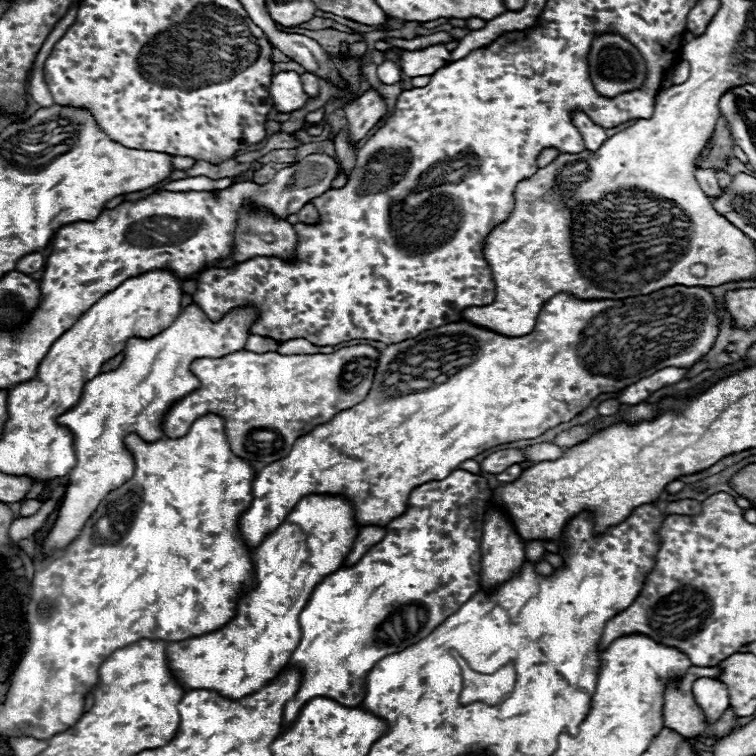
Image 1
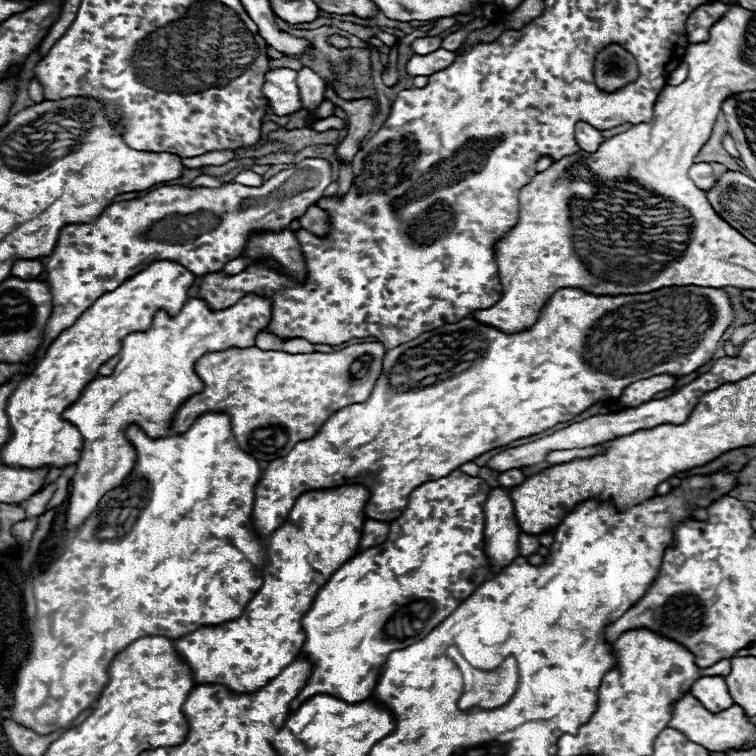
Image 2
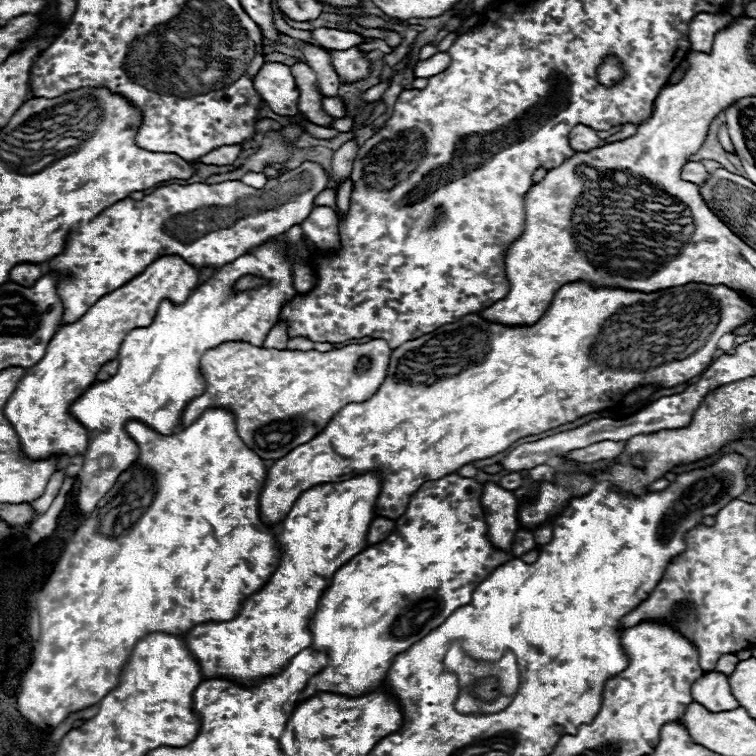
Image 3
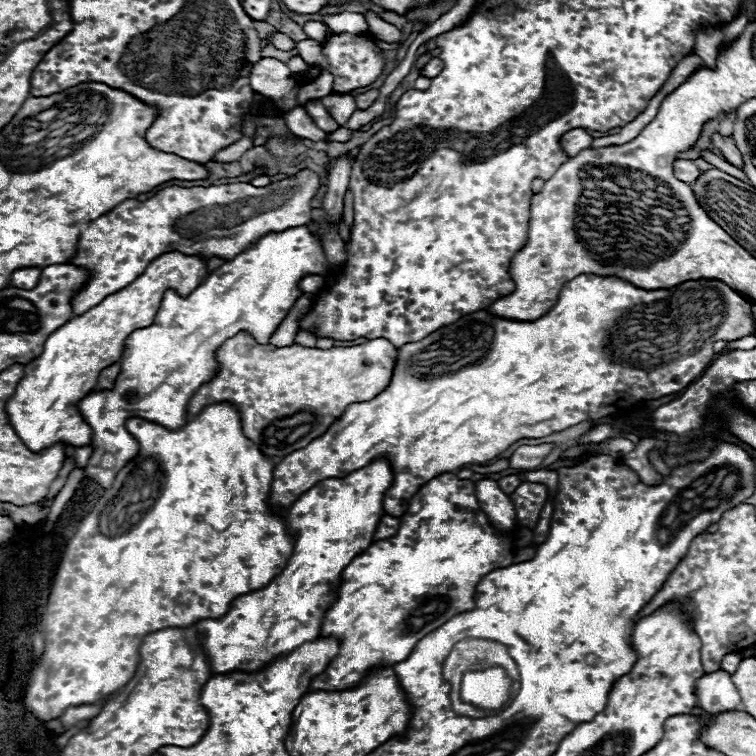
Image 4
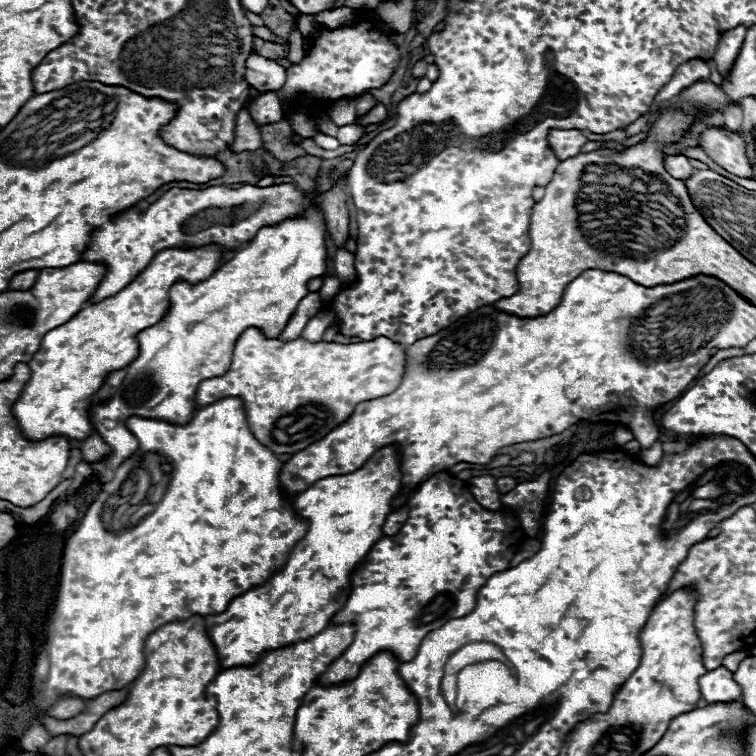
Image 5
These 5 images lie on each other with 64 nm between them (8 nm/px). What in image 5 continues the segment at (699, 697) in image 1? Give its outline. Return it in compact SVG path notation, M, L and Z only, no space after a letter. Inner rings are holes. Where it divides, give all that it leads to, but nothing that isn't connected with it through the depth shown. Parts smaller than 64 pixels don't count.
M720 666L716 670L710 670L704 676L700 676L698 686L700 686L702 700L706 704L734 702L742 696L740 686L732 678L732 672L728 672L724 666Z

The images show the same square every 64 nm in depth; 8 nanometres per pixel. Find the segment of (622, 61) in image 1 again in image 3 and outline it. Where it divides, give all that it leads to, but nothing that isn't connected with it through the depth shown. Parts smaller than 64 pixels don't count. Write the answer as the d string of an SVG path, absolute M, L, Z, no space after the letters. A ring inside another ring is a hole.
M608 56L596 70L598 74L598 82L602 86L614 86L618 84L622 78L624 78L624 70L622 70L622 64L616 56Z

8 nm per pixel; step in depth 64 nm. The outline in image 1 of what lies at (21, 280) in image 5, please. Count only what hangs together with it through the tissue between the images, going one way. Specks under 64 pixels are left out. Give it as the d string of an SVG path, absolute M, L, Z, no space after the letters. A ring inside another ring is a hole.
M32 252L32 254L28 254L16 262L16 270L20 270L22 274L38 272L38 270L42 270L42 266L44 266L42 252Z

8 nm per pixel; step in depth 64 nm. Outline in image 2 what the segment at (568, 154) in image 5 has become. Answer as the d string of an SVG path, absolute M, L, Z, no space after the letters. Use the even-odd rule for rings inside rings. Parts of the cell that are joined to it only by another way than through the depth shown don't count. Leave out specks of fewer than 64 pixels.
M578 122L576 124L576 140L582 150L586 152L596 152L596 148L604 142L604 136L600 130L590 126L588 122Z

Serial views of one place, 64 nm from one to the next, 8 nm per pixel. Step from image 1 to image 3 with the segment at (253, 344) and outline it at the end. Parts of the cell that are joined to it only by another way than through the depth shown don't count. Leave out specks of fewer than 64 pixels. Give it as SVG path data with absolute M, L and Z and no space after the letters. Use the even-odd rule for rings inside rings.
M276 324L270 332L268 332L268 336L266 336L266 340L264 340L264 348L276 348L276 350L280 350L280 348L286 348L286 342L288 342L290 338L288 338L288 334L286 334L286 324Z

